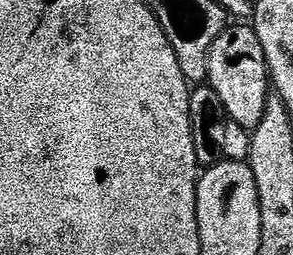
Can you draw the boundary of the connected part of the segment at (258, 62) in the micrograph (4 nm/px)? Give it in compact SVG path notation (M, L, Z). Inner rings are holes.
M227 25L226 31L219 36L216 44L212 44L208 85L220 96L229 121L242 125L249 132L256 128L256 124L260 124L260 120L264 117L266 101L272 97L272 83L270 81L270 69L266 67L266 61L264 60L264 48L260 48L260 40L256 36L253 25Z

